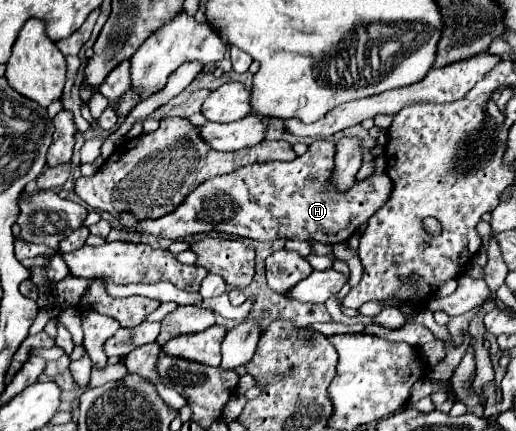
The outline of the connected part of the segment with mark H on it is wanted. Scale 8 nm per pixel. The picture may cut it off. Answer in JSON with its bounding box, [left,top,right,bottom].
[119,139,392,245]

